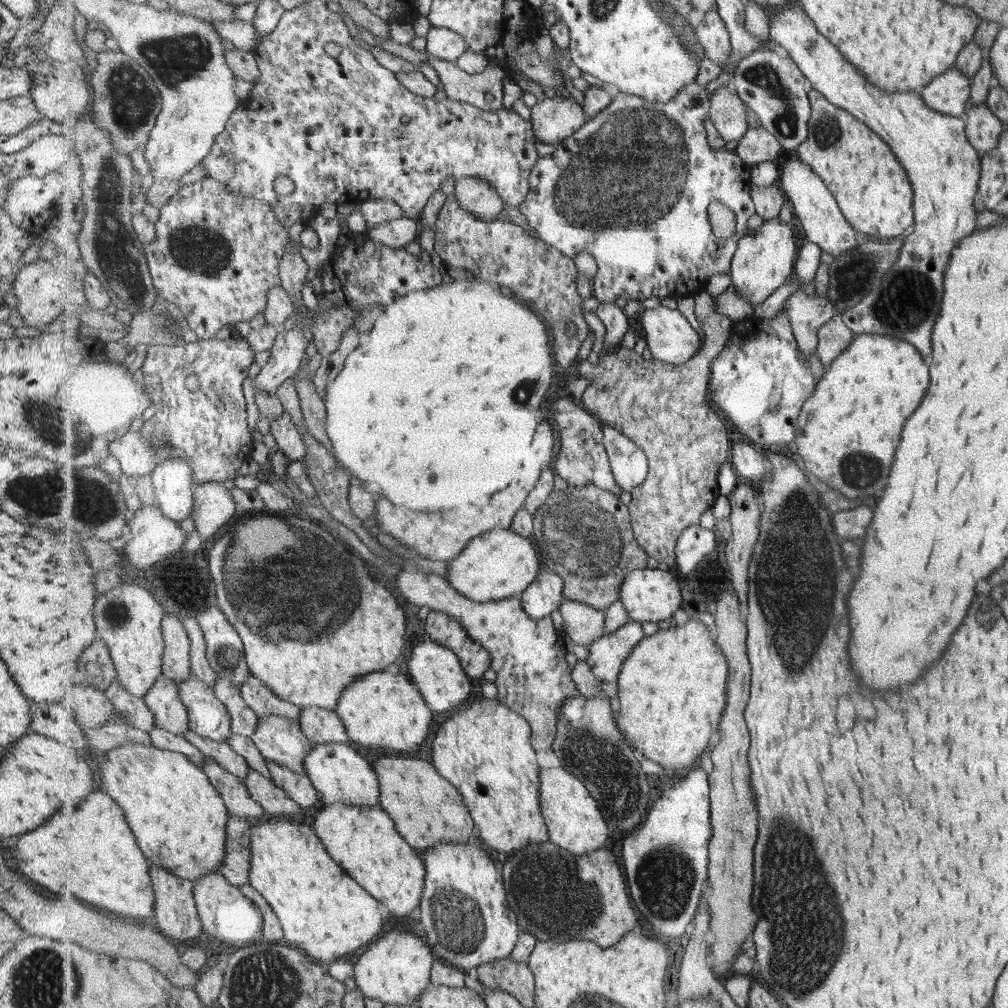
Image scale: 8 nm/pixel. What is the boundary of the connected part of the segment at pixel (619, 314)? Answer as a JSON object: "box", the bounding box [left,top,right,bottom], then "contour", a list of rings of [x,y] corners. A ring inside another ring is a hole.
{"box":[596,303,629,352],"contour":[[[599,303],[596,312],[603,322],[606,332],[603,342],[603,352],[609,352],[615,347],[619,347],[623,336],[629,332],[629,316],[624,307],[620,308],[615,303]]]}

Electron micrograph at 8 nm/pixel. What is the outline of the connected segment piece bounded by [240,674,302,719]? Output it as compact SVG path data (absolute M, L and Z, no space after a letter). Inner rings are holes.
M253 674L240 686L240 691L246 703L257 713L259 718L279 715L299 719L302 715L300 706L279 698L268 685Z

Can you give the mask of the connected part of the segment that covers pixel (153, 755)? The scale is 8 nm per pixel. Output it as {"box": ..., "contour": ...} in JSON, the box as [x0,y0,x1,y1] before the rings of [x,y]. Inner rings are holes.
{"box":[96,742,231,882],"contour":[[[134,742],[115,747],[106,752],[105,758],[96,760],[105,760],[101,770],[107,794],[111,794],[122,806],[131,830],[151,865],[166,868],[193,882],[203,875],[219,872],[226,859],[227,825],[231,814],[203,767],[196,765],[186,754]]]}

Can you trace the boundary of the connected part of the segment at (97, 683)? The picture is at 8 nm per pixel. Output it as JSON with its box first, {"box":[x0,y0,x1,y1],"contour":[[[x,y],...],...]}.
{"box":[79,640,118,692],"contour":[[[97,640],[85,650],[79,670],[84,690],[101,690],[105,692],[113,681],[118,680],[118,670],[116,669],[112,654],[107,648],[107,643]]]}

